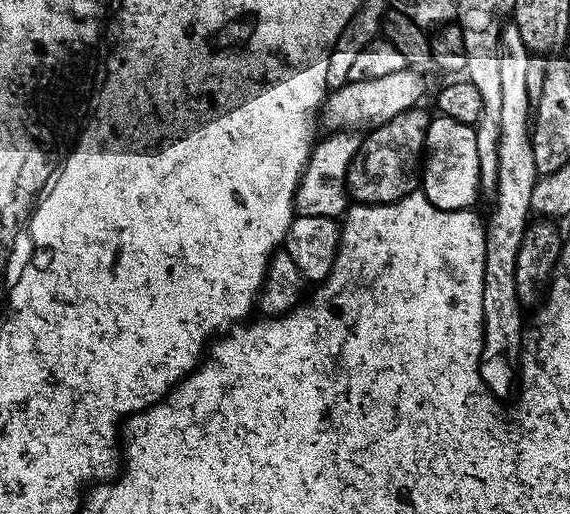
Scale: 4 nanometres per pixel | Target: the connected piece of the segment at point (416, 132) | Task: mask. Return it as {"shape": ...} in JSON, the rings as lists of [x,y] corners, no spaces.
{"shape":[[[422,106],[409,108],[396,114],[396,118],[377,125],[367,135],[371,136],[359,143],[358,152],[354,155],[354,160],[350,163],[350,169],[346,175],[346,187],[351,201],[360,204],[391,204],[397,200],[403,200],[408,194],[419,191],[420,173],[426,150],[426,131],[432,119],[431,113],[426,113],[424,108]]]}

